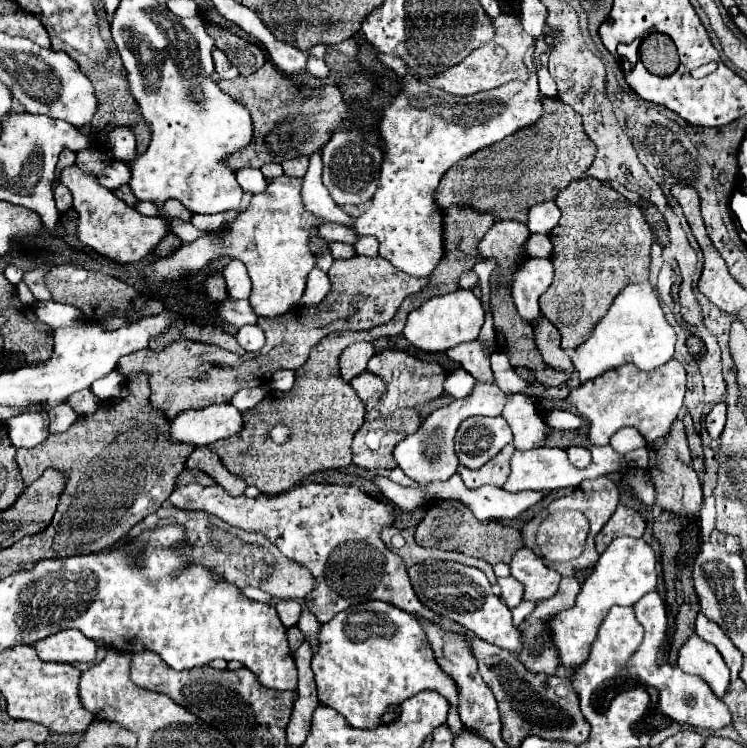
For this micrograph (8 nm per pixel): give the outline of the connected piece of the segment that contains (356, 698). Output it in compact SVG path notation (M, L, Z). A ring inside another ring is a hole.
M386 602L358 604L356 612L350 608L338 612L330 622L322 624L317 635L318 650L312 656L312 672L318 686L318 700L324 706L334 708L346 718L346 704L378 704L378 718L346 718L354 728L376 728L382 724L382 714L390 706L400 706L406 698L422 692L436 690L452 706L458 706L456 682L444 674L436 662L434 650L416 616L404 614L402 610ZM368 620L370 622L362 622ZM364 624L370 624L370 638Z

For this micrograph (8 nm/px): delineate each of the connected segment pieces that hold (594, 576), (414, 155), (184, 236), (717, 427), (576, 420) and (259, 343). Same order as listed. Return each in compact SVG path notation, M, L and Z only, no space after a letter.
M618 538L608 546L608 550L600 556L598 564L594 566L594 572L582 584L582 592L578 594L576 606L560 612L560 616L554 616L550 620L552 638L560 652L560 660L562 660L562 666L564 666L568 678L572 676L572 672L578 666L582 666L586 662L586 658L590 654L590 646L598 634L598 624L602 622L602 616L614 604L632 606L644 594L648 594L656 588L656 580L658 580L656 556L644 540Z
M536 72L530 74L528 82L510 82L502 88L490 92L476 92L474 96L450 96L438 88L416 80L414 76L402 78L402 88L390 106L378 118L378 132L384 140L384 160L380 166L378 190L372 198L372 206L354 220L354 230L364 236L376 236L380 240L380 256L386 258L398 270L410 276L430 276L444 256L444 238L442 238L442 210L434 202L434 192L440 178L448 168L458 160L474 154L476 150L500 142L502 138L514 134L518 128L534 124L542 116L542 94L538 90Z
M174 220L172 226L174 226L174 232L180 236L180 239L184 244L193 242L205 233L192 226L190 222L178 222L178 220Z
M716 404L704 418L704 428L710 434L710 438L718 438L726 426L726 404Z
M552 410L546 416L546 424L554 430L578 430L578 428L586 426L586 422L580 416L566 412L566 410Z
M258 324L254 326L242 326L236 334L236 340L238 344L246 350L246 352L258 352L262 346L264 346L264 332Z

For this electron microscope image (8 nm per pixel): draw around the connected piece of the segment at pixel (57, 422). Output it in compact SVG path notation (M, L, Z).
M60 404L56 408L52 408L48 412L50 416L50 432L58 434L64 432L66 428L70 428L70 424L74 424L74 420L78 418L78 414L68 406L68 404Z

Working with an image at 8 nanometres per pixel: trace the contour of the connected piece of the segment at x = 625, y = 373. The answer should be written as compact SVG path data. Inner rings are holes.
M670 360L654 372L642 372L634 364L612 368L602 376L584 382L580 388L572 390L568 400L590 420L590 440L596 446L608 444L610 436L624 428L632 426L648 442L662 438L670 432L672 422L676 420L686 392L686 370L678 360Z

